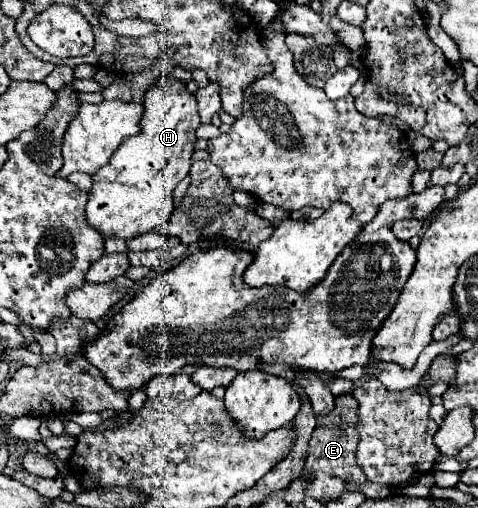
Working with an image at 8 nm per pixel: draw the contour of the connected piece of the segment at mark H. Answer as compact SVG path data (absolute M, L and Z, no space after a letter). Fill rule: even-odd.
M157 82L147 90L143 106L145 106L145 112L141 118L141 134L131 136L127 142L123 142L123 146L115 150L107 166L99 168L93 174L93 186L85 206L85 214L87 214L89 226L93 226L103 238L117 236L117 238L129 240L163 226L173 212L173 190L189 174L189 168L191 168L193 144L197 140L195 130L199 126L195 96L185 90L183 82Z

